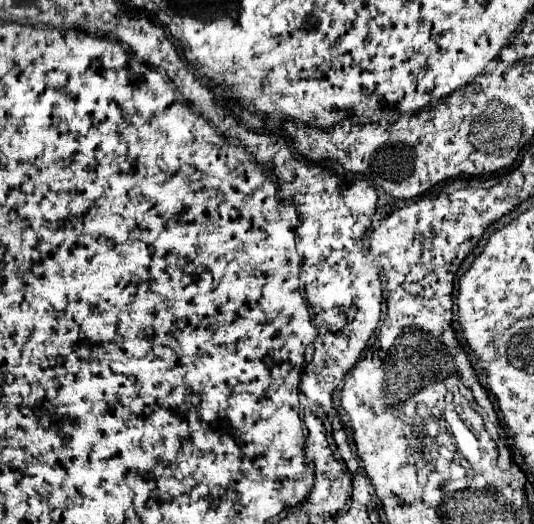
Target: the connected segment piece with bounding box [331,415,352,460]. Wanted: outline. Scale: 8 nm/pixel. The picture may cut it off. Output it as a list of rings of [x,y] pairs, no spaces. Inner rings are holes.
[[[336,415],[331,419],[332,435],[339,453],[341,454],[341,452],[343,452],[343,456],[345,456],[345,458],[349,460],[352,456],[351,447],[344,430],[344,426],[341,426],[339,423],[339,418],[340,417]]]

